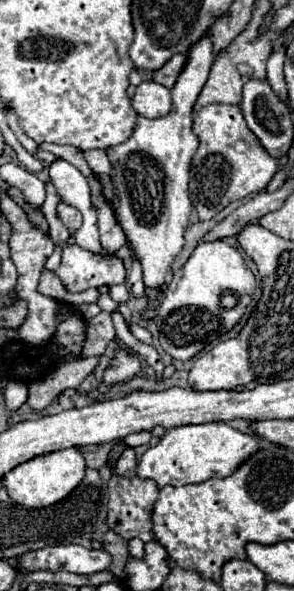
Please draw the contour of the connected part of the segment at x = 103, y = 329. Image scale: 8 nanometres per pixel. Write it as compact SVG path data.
M101 311L93 319L87 319L87 341L79 355L81 359L91 357L91 355L101 357L105 353L111 337L113 337L113 333L109 333L109 319L111 319L111 315L105 311Z

